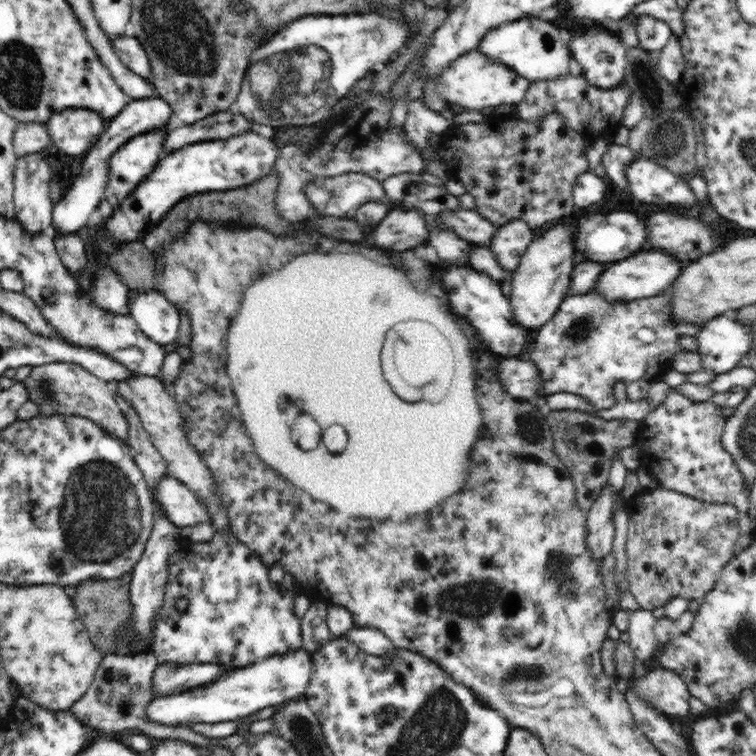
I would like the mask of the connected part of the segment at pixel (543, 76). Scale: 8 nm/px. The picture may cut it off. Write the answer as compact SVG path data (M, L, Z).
M530 18L530 20L518 20L518 22L505 22L489 29L477 44L477 51L484 56L505 64L508 68L515 70L520 76L530 81L550 80L570 72L568 59L571 57L571 50L560 38L561 30L556 27L548 18Z

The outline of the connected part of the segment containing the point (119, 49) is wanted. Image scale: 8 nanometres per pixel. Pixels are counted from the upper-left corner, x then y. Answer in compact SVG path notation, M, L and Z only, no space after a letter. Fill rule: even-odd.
M120 36L111 42L111 47L118 55L118 58L133 73L148 79L148 81L151 80L152 72L148 55L142 43L136 37L128 38L128 36Z

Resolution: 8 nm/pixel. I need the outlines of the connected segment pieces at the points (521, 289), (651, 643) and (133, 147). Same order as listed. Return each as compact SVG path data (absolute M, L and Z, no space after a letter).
M572 216L536 233L536 238L528 246L512 274L509 301L515 321L525 330L538 331L556 314L560 304L569 293L570 280L576 253L577 218Z
M640 608L629 611L627 630L630 637L629 645L633 650L634 658L643 664L657 656L661 647L654 634L654 626L657 620L652 615L652 611L646 609Z
M171 125L164 128L156 128L144 134L138 134L125 142L109 160L109 177L102 199L109 202L114 209L120 208L120 203L149 175L164 156L163 142L165 136L170 132Z

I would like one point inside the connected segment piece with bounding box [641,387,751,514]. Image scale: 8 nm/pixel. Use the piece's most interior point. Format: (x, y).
(688, 433)

